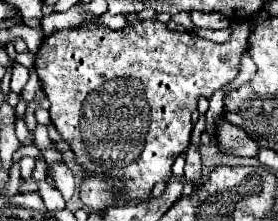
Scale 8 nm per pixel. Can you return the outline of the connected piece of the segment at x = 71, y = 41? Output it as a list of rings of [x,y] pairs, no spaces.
[[[139,21],[135,27],[127,25],[125,29],[121,31],[113,31],[105,25],[99,25],[99,23],[81,23],[79,27],[73,27],[73,29],[61,29],[61,31],[55,31],[51,33],[49,37],[43,39],[39,51],[37,51],[37,59],[35,59],[35,71],[41,79],[41,87],[43,87],[43,93],[47,95],[47,99],[51,101],[51,121],[53,125],[57,127],[57,131],[63,135],[63,139],[71,145],[73,153],[75,153],[75,159],[79,165],[83,165],[91,175],[95,177],[103,177],[103,179],[113,179],[117,183],[121,183],[123,187],[123,195],[131,201],[143,201],[149,197],[151,189],[155,183],[163,181],[167,183],[169,177],[171,177],[171,167],[173,167],[173,161],[177,155],[185,153],[189,143],[191,143],[191,131],[193,131],[193,123],[191,123],[191,113],[197,109],[197,99],[199,97],[211,97],[217,89],[229,85],[237,75],[239,75],[239,69],[241,69],[241,57],[247,53],[249,49],[249,43],[247,43],[247,37],[249,37],[249,23],[243,21],[243,23],[235,23],[231,25],[231,37],[227,43],[213,43],[213,41],[207,41],[207,39],[201,39],[197,37],[193,31],[171,31],[165,27],[165,23],[161,21]]]

